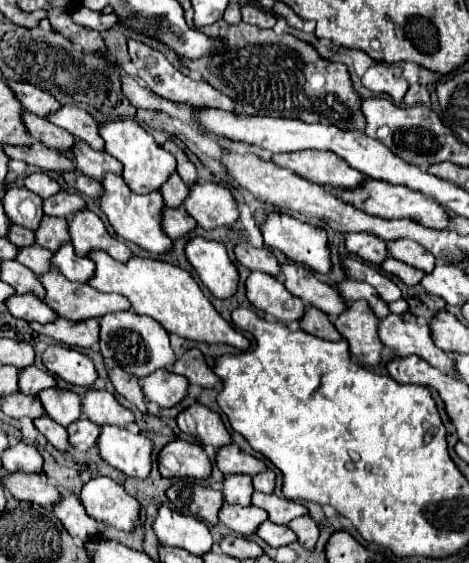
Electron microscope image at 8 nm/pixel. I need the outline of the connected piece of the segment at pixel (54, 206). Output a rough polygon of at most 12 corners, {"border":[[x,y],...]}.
{"border":[[65,190],[43,202],[47,216],[71,218],[85,210],[79,194]]}

